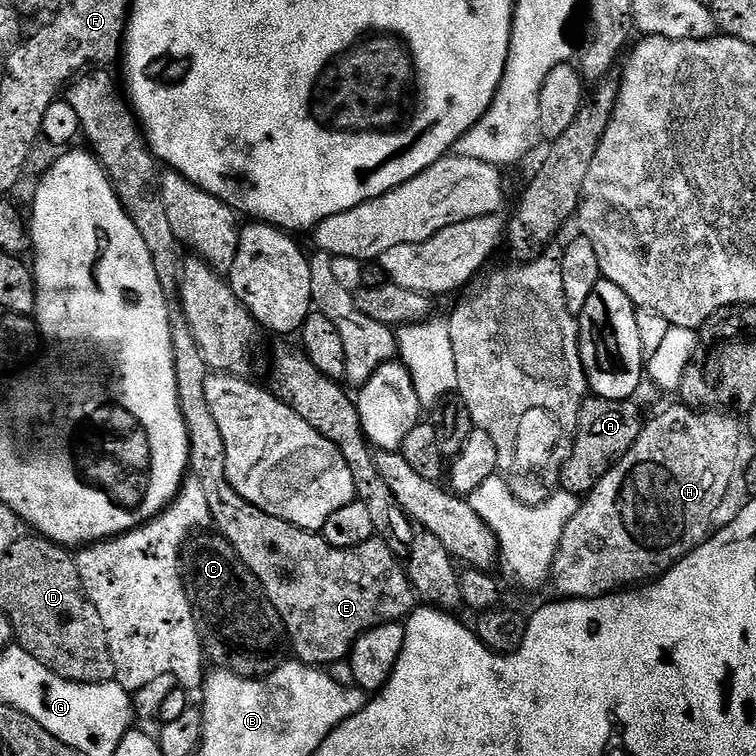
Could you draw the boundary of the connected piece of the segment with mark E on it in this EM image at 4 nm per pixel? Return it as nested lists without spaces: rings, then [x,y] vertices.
[[[178,302],[168,305],[170,314],[171,340],[174,342],[175,377],[178,378],[179,405],[182,406],[183,417],[186,418],[191,452],[188,459],[189,477],[200,481],[204,488],[216,528],[219,529],[248,571],[256,578],[257,585],[264,597],[271,602],[274,610],[278,610],[284,623],[287,643],[296,654],[295,659],[312,667],[329,667],[340,660],[348,660],[352,647],[363,633],[386,623],[403,621],[418,608],[418,597],[412,584],[408,581],[408,573],[404,570],[398,557],[390,550],[385,540],[374,538],[370,542],[362,542],[362,546],[354,548],[335,548],[324,540],[323,535],[295,528],[292,524],[282,522],[262,511],[256,510],[246,502],[232,487],[226,478],[226,450],[222,440],[222,432],[218,422],[207,405],[204,386],[210,369],[198,344],[194,340],[193,331],[186,320],[184,308]]]

